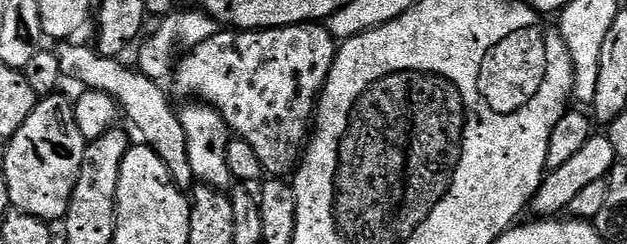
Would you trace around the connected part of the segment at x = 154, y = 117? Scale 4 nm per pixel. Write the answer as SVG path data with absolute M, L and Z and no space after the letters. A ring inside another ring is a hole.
M70 41L59 46L56 54L62 60L62 74L68 80L75 79L83 83L83 88L92 91L103 91L118 100L119 108L134 122L136 130L142 134L141 142L152 148L164 161L172 181L183 193L195 186L192 164L188 162L188 137L184 137L184 125L180 125L180 111L170 104L161 82L149 79L133 66L125 67L121 58L110 59L93 46L81 47L78 41Z

